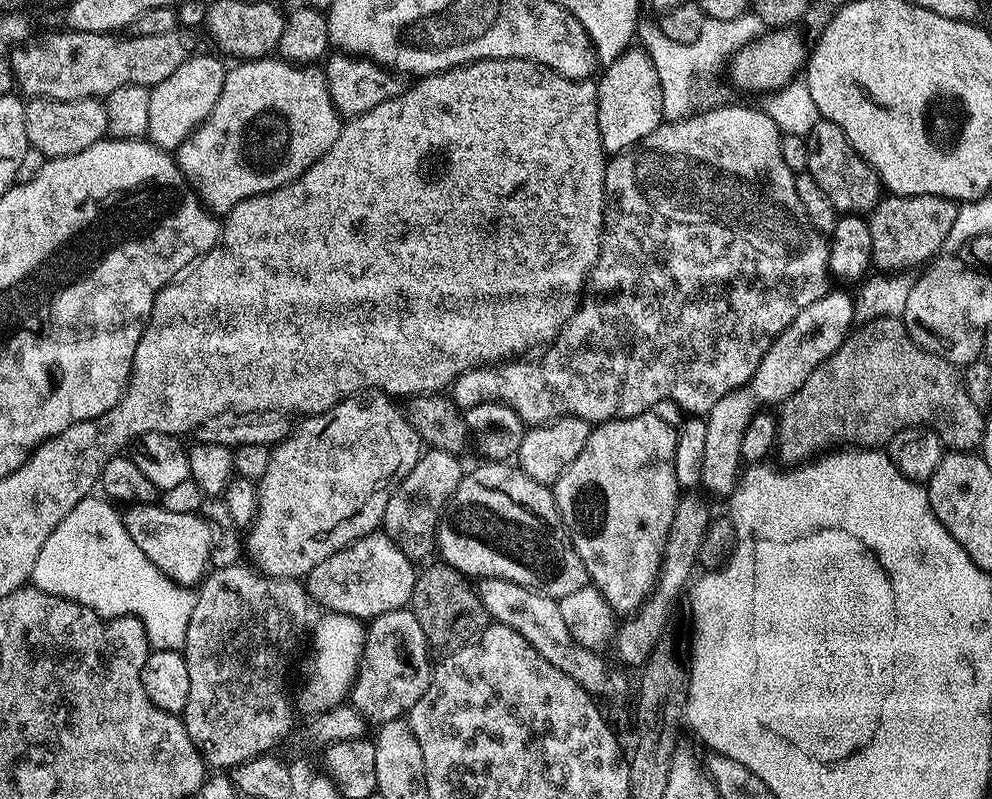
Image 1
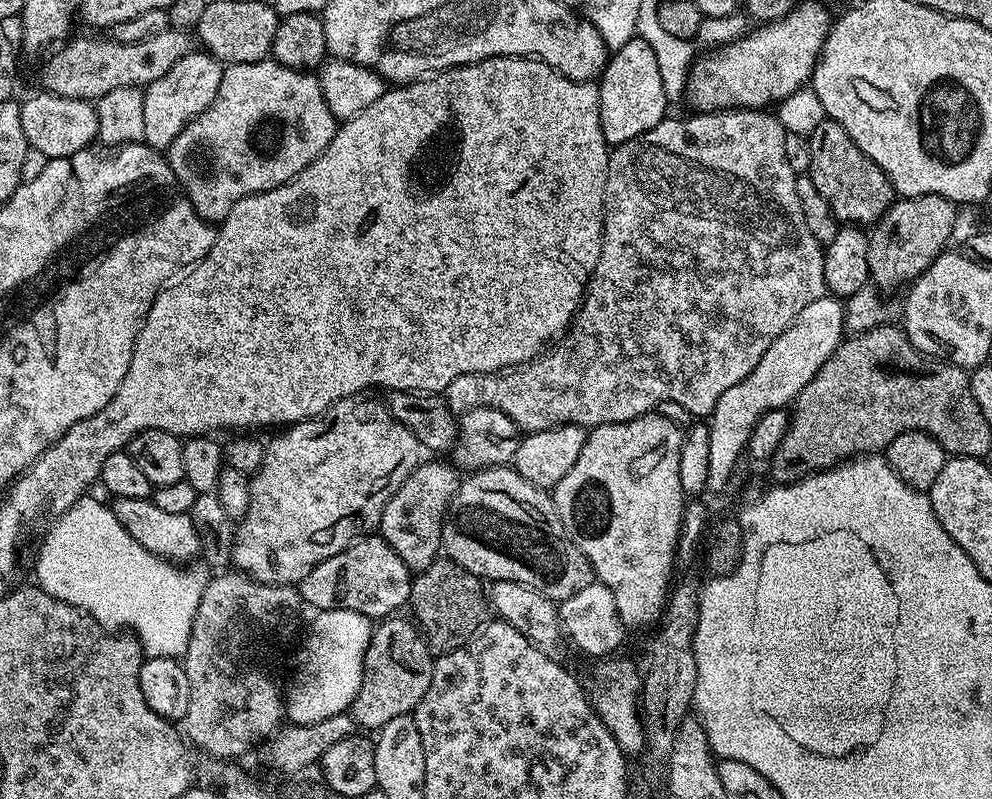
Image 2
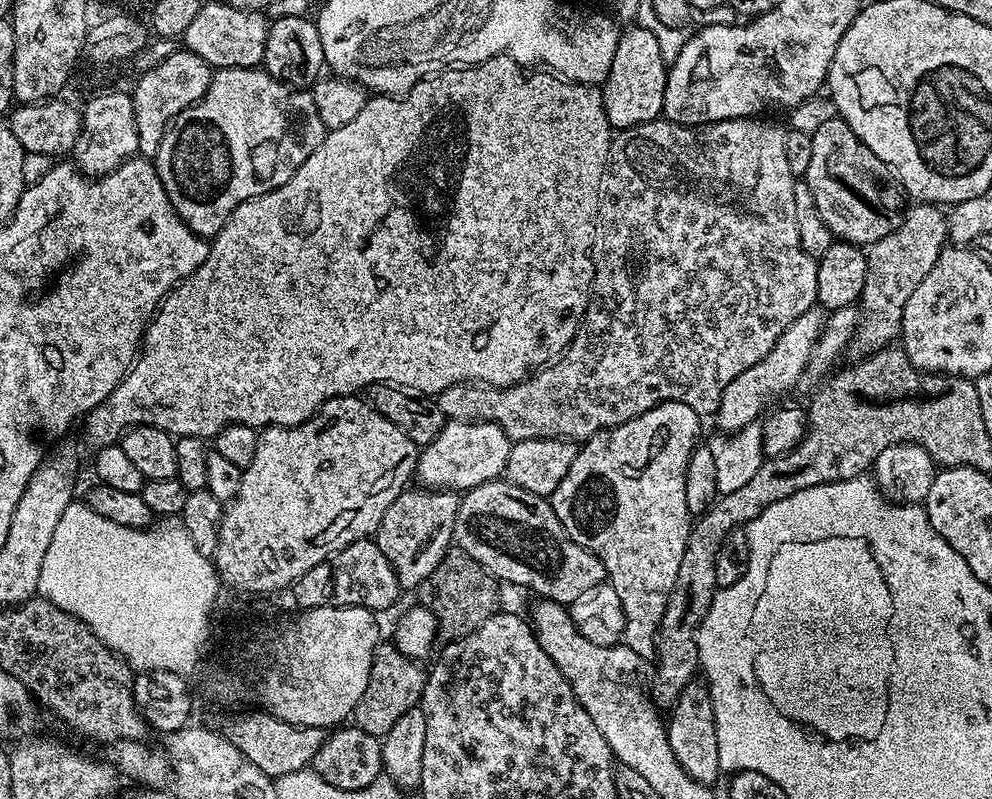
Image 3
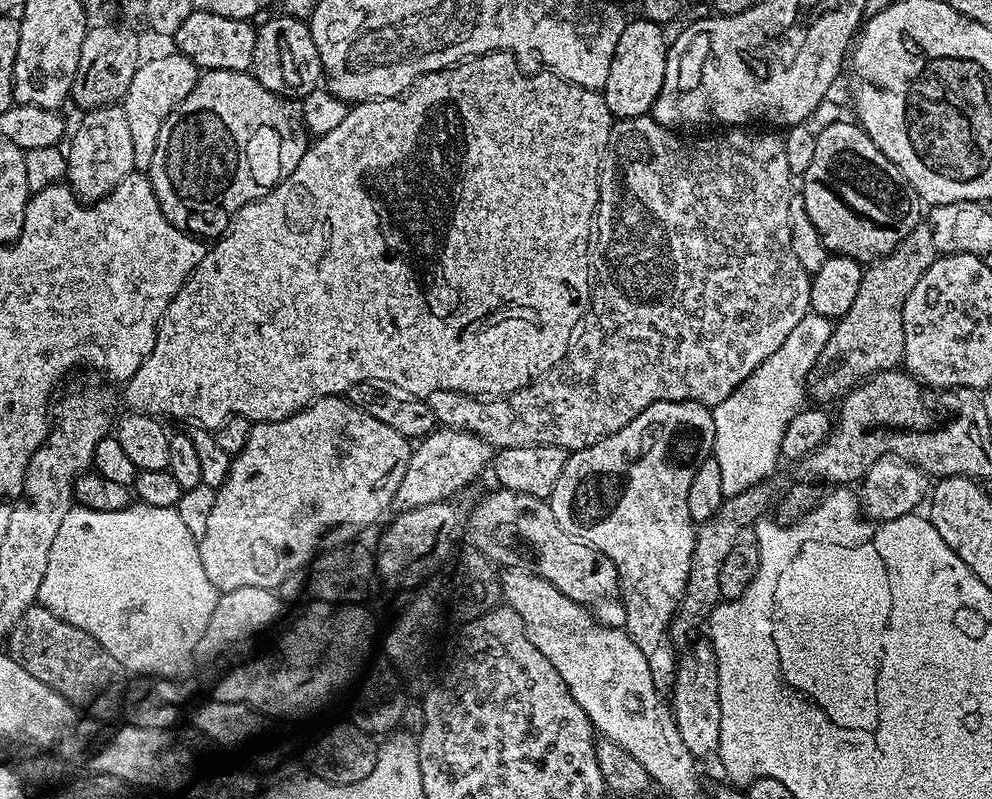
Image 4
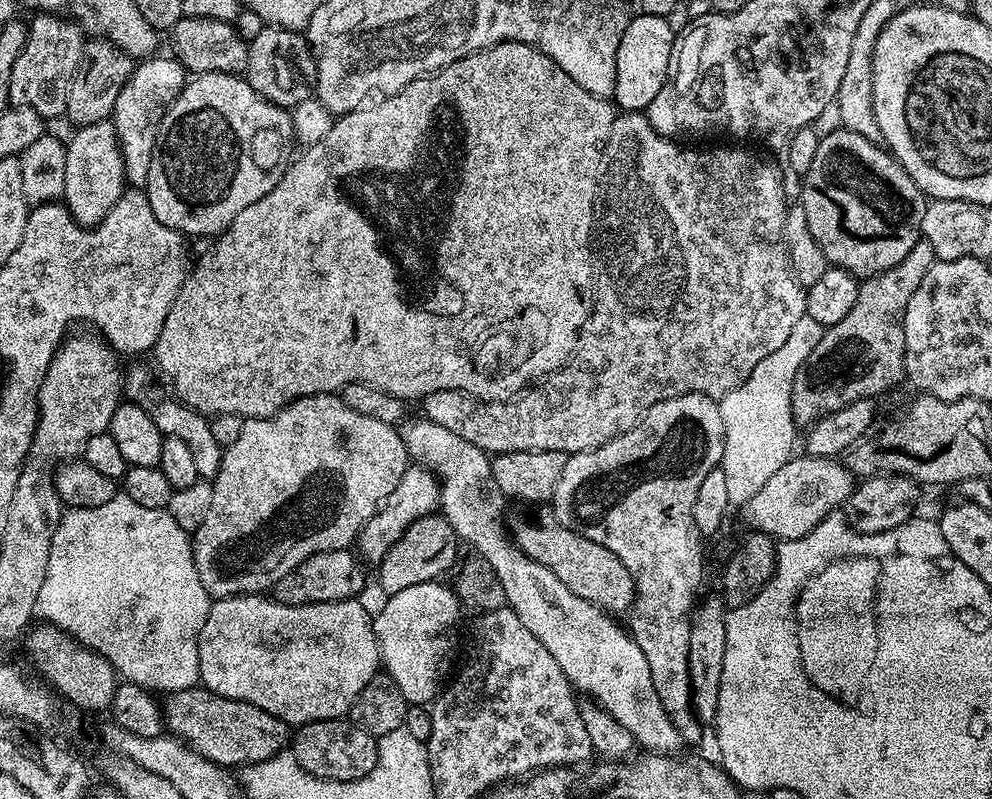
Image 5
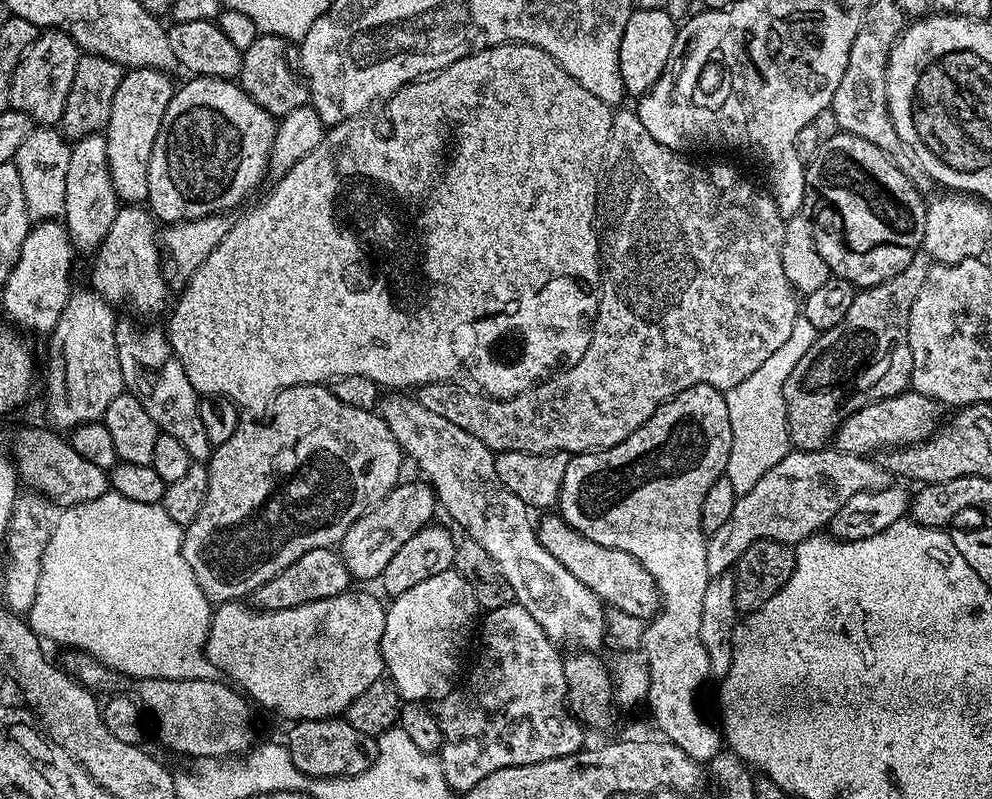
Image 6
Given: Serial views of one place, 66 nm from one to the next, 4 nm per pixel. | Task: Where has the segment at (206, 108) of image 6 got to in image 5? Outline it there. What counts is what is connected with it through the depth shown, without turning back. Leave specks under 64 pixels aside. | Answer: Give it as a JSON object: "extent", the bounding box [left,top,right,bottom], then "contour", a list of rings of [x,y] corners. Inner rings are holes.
{"extent":[146,72,294,238],"contour":[[[201,72],[193,75],[185,83],[178,98],[166,110],[156,135],[156,149],[154,158],[150,162],[150,174],[146,185],[150,210],[154,210],[154,218],[158,218],[158,222],[162,222],[162,226],[170,226],[170,230],[188,238],[191,236],[219,237],[221,232],[225,232],[232,225],[234,218],[238,218],[238,214],[242,214],[242,210],[246,210],[246,206],[254,206],[254,202],[258,202],[258,198],[266,198],[266,194],[270,194],[270,190],[274,190],[274,186],[284,175],[286,167],[285,161],[280,161],[280,155],[283,154],[284,147],[290,142],[293,143],[293,140],[294,133],[289,109],[279,108],[274,102],[262,98],[262,94],[258,94],[258,90],[254,90],[254,86],[250,86],[250,82],[243,75],[235,72]]]}

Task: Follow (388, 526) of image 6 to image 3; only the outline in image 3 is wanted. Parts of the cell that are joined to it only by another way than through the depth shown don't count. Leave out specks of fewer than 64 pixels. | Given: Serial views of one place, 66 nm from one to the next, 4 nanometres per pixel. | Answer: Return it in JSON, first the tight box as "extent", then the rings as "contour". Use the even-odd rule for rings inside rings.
{"extent":[415,420,513,494],"contour":[[[448,420],[438,438],[419,449],[415,479],[429,490],[451,490],[463,494],[474,486],[482,486],[487,480],[504,476],[513,443],[500,424],[489,420]]]}

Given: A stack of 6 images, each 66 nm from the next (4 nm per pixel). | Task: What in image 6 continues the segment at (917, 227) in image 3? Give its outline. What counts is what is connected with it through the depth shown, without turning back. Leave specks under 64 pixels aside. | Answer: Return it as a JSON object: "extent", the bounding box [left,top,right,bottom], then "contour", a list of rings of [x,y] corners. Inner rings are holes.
{"extent":[784,250,934,452],"contour":[[[920,250],[913,255],[910,266],[902,274],[882,282],[878,286],[870,286],[857,291],[850,310],[830,330],[819,333],[815,342],[806,350],[806,355],[794,366],[790,378],[784,383],[786,402],[786,433],[792,439],[791,447],[802,452],[817,452],[835,437],[836,430],[844,417],[865,404],[879,400],[885,396],[896,396],[905,391],[912,383],[912,359],[910,358],[910,342],[908,341],[908,323],[910,310],[914,306],[914,298],[918,298],[918,290],[926,282],[926,274],[930,274],[934,261],[927,252]]]}

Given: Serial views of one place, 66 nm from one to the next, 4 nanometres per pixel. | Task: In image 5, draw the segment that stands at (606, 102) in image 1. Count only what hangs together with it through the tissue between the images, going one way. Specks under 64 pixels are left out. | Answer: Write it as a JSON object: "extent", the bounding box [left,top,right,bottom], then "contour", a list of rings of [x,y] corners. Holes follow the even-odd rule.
{"extent":[614,15,677,113],"contour":[[[633,15],[626,26],[626,34],[622,34],[622,42],[618,42],[618,62],[616,63],[616,81],[614,82],[614,104],[625,112],[643,113],[654,102],[658,90],[668,77],[672,44],[677,33],[670,30],[668,18],[650,18]]]}

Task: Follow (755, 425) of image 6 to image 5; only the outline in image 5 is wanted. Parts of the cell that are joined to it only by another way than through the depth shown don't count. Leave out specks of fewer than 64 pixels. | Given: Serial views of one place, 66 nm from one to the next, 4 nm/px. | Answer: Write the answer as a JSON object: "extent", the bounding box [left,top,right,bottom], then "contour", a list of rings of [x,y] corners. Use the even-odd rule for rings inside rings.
{"extent":[718,314,824,506],"contour":[[[807,314],[798,318],[798,323],[790,330],[786,342],[774,350],[774,354],[766,354],[758,366],[754,366],[750,378],[742,382],[725,396],[719,397],[718,403],[724,427],[724,456],[720,467],[726,474],[728,494],[733,506],[742,506],[766,486],[766,481],[774,475],[778,467],[776,452],[778,445],[772,441],[772,412],[780,412],[780,392],[792,392],[788,380],[794,382],[798,370],[814,354],[814,346],[822,342],[824,327]]]}

